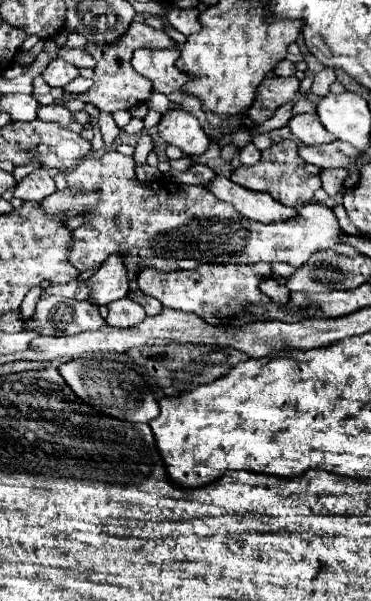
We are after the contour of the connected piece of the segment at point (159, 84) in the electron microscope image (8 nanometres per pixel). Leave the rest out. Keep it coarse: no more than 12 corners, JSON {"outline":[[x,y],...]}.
{"outline":[[138,48],[136,72],[152,80],[154,92],[174,102],[192,102],[176,68],[176,48]]}

